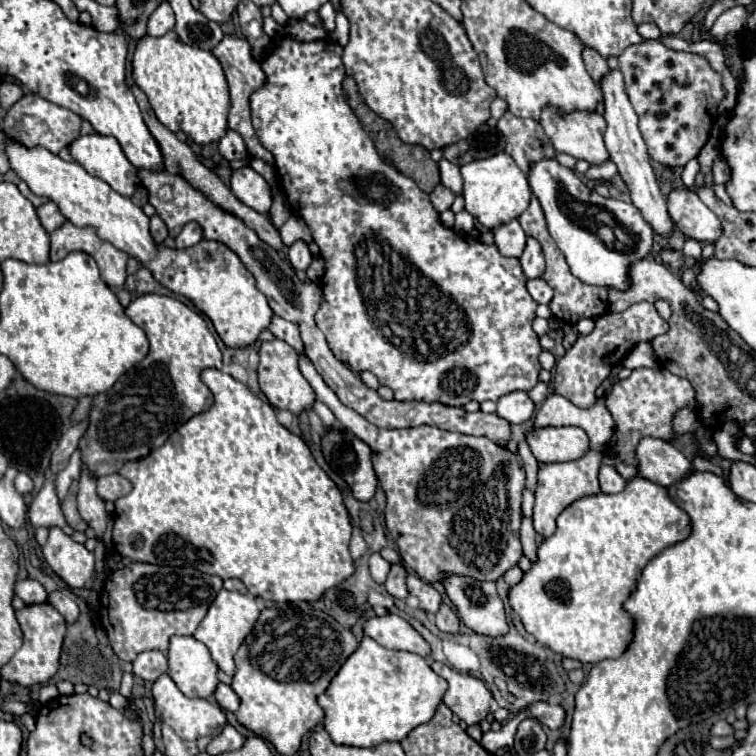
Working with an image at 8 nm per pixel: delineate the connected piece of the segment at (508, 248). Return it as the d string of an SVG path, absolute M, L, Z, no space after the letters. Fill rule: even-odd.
M513 219L507 225L501 225L501 227L493 229L493 235L495 235L495 245L497 245L501 255L505 255L505 257L517 257L517 259L521 257L521 253L525 249L527 235L521 229L517 219Z

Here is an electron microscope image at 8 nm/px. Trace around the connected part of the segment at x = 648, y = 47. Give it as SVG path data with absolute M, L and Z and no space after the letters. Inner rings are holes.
M659 39L629 45L619 55L619 69L625 77L625 93L629 93L629 101L633 101L639 117L649 157L665 167L685 167L707 143L717 105L725 99L721 73L703 55L673 51Z

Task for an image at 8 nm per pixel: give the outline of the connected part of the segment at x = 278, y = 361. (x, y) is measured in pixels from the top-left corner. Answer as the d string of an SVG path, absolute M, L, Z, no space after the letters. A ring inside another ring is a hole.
M275 339L275 341L261 343L259 357L261 357L261 363L259 363L259 369L257 369L259 385L261 385L261 391L265 393L265 397L269 399L269 403L273 407L287 409L293 415L299 415L299 413L307 411L309 407L313 407L313 403L317 401L317 395L299 371L297 353L293 349L289 349L289 345L285 345L285 341Z

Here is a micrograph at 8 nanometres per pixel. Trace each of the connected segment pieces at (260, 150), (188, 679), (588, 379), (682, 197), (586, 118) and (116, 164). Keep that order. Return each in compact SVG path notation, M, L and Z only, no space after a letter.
M223 37L223 41L213 49L213 55L219 59L219 63L223 65L223 71L225 71L225 77L227 77L227 83L229 83L229 91L231 91L231 109L229 109L229 129L231 131L237 131L245 145L247 145L247 153L249 157L261 157L263 161L269 161L269 165L273 165L273 155L257 141L255 137L255 131L251 127L251 111L249 111L249 97L253 91L257 91L263 83L265 83L265 73L259 65L259 61L253 59L253 53L251 53L251 45L249 41L245 39L239 39L239 37Z
M173 637L167 651L169 675L187 697L213 695L219 679L209 649L195 637Z
M653 303L631 305L623 313L605 313L595 321L595 329L589 335L581 335L577 343L559 359L553 375L553 389L557 395L567 397L577 407L591 407L597 397L595 389L609 377L613 357L625 357L639 341L651 341L657 335L667 333L669 325L665 319L659 317Z
M675 187L667 195L669 215L677 229L701 243L713 243L721 237L721 221L717 215L697 197L693 189Z
M545 109L541 115L541 125L545 129L545 133L549 135L549 139L553 141L555 149L559 153L567 153L575 159L585 159L591 165L603 165L609 161L609 153L605 149L603 143L603 135L605 135L605 119L599 113L583 113L583 111L575 111L569 115L561 115L557 109Z
M81 135L69 145L71 155L85 167L87 173L103 179L123 197L131 197L139 185L137 169L125 157L115 137Z

